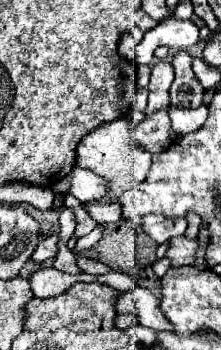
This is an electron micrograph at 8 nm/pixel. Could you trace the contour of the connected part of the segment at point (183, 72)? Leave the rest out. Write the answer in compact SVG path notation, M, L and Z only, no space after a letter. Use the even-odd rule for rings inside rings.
M177 52L171 64L175 70L175 80L171 84L171 104L179 108L199 108L203 104L205 88L191 70L191 56L187 52Z

